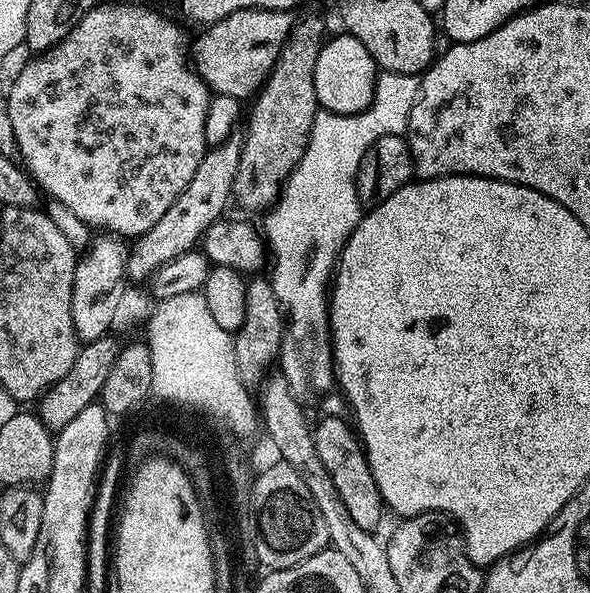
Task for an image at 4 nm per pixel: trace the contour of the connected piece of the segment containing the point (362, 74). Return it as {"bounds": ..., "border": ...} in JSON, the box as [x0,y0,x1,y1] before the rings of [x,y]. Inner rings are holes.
{"bounds":[313,31,377,115],"border":[[[346,31],[336,37],[328,36],[319,48],[317,63],[313,67],[313,87],[319,100],[319,109],[337,115],[353,115],[369,107],[375,94],[377,66],[365,51],[365,43]]]}

